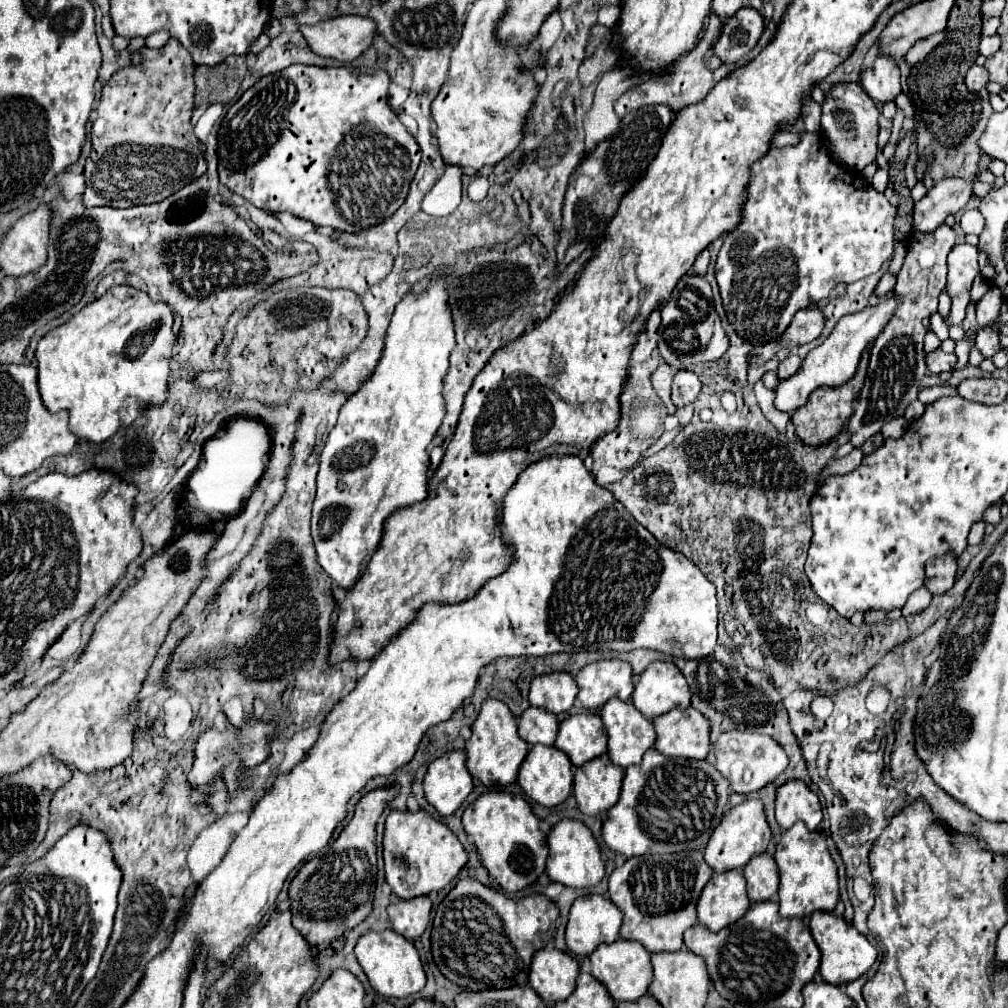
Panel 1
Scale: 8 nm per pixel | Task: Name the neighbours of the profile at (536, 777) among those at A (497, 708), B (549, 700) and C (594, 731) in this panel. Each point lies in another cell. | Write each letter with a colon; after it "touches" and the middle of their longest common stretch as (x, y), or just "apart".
A: touches (521, 763)
B: apart
C: touches (566, 754)

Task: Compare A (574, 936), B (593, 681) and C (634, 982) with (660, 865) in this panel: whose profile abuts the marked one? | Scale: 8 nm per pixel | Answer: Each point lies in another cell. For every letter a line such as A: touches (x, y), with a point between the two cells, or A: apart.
A: touches (619, 909)
B: apart
C: touches (637, 941)

